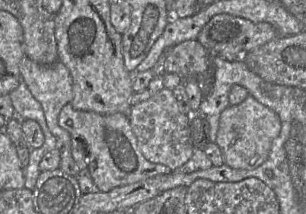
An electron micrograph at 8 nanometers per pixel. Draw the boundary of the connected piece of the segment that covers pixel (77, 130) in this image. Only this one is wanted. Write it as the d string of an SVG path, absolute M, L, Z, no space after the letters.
M66 104L59 113L58 124L72 138L79 138L86 143L89 149L86 168L101 192L109 192L117 187L171 172L168 167L151 163L143 156L126 114L102 115L92 111L76 110L70 104Z

